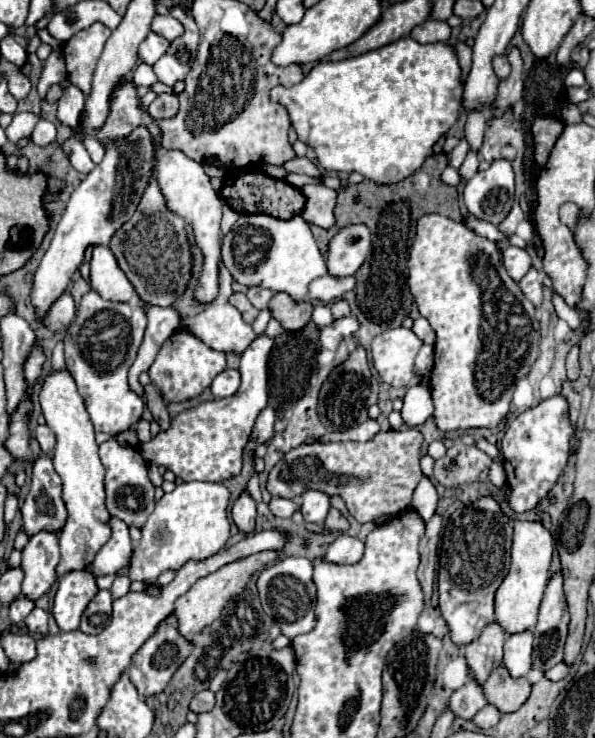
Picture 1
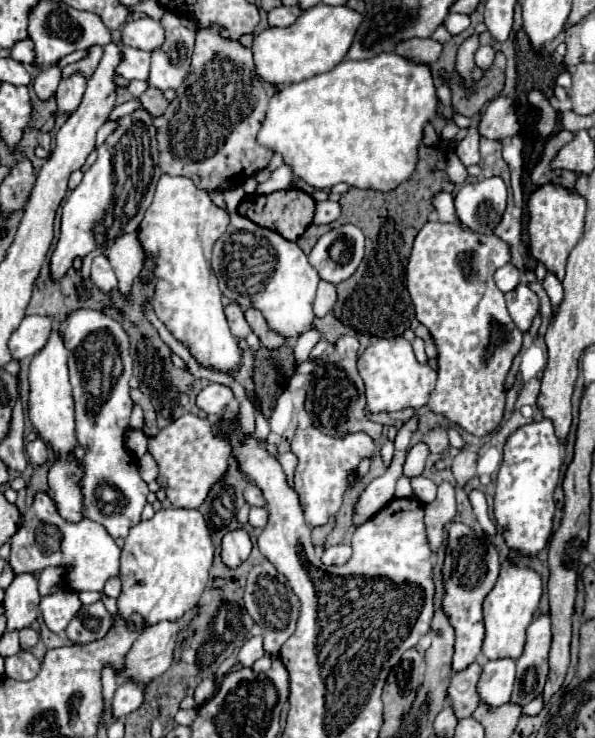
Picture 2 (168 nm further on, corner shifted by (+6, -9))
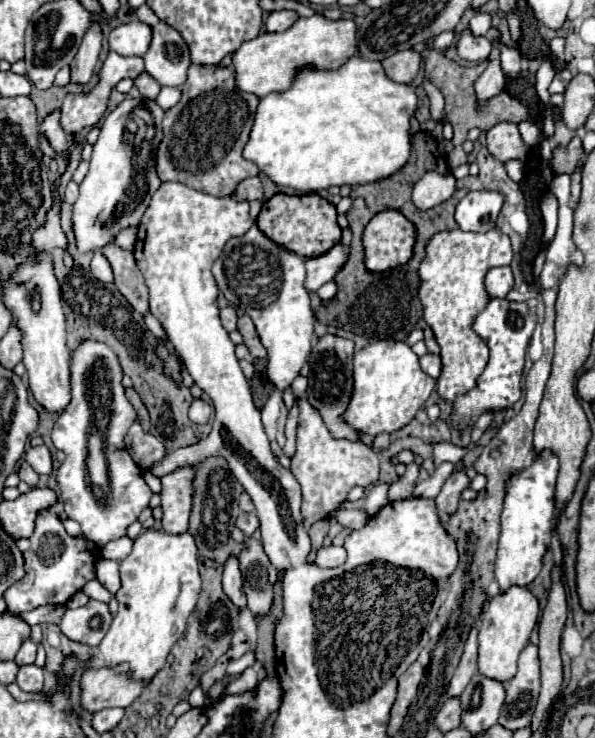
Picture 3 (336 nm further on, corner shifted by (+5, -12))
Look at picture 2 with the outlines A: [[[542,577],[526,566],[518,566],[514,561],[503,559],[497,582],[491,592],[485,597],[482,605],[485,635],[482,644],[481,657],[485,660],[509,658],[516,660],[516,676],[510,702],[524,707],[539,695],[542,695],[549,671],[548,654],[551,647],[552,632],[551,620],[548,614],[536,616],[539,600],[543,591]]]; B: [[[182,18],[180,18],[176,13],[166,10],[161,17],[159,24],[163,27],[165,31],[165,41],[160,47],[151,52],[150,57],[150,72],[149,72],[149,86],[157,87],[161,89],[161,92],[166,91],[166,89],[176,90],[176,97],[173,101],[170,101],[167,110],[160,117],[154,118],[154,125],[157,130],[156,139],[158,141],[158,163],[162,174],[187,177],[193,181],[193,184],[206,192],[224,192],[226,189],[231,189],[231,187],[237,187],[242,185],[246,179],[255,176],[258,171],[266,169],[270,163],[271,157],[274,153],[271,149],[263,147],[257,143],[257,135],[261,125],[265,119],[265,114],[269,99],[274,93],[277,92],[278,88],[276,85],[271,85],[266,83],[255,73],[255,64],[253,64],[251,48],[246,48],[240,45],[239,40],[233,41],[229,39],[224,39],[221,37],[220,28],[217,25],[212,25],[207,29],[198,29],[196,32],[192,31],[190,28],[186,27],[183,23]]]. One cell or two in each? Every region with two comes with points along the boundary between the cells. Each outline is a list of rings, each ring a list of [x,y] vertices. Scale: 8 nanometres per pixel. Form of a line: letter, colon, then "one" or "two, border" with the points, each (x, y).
A: two, border (535, 615), (527, 625), (523, 649), (516, 660)
B: two, border (196, 32), (189, 69), (177, 89)

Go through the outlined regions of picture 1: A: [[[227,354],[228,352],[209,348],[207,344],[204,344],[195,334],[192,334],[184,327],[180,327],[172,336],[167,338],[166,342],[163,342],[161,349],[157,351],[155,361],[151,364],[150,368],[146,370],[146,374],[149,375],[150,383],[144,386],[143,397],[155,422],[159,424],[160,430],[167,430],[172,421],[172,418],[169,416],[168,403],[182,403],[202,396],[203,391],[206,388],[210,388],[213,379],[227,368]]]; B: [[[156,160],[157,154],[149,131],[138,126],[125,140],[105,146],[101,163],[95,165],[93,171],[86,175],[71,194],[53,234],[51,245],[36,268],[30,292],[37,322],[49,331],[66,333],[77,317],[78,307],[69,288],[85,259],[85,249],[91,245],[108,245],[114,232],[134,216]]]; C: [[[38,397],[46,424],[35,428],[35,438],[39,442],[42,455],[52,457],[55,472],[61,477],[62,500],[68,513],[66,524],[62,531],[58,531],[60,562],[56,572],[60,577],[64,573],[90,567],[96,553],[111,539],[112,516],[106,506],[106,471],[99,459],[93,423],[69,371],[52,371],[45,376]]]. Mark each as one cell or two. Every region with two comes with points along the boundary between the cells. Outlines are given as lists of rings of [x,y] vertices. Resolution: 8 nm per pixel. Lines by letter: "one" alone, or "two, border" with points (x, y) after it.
A: two, border (150, 383), (156, 387), (160, 396), (167, 403)
B: two, border (68, 290), (50, 306), (44, 316), (44, 324)
C: two, border (46, 422), (46, 425), (55, 436), (55, 444), (51, 455)

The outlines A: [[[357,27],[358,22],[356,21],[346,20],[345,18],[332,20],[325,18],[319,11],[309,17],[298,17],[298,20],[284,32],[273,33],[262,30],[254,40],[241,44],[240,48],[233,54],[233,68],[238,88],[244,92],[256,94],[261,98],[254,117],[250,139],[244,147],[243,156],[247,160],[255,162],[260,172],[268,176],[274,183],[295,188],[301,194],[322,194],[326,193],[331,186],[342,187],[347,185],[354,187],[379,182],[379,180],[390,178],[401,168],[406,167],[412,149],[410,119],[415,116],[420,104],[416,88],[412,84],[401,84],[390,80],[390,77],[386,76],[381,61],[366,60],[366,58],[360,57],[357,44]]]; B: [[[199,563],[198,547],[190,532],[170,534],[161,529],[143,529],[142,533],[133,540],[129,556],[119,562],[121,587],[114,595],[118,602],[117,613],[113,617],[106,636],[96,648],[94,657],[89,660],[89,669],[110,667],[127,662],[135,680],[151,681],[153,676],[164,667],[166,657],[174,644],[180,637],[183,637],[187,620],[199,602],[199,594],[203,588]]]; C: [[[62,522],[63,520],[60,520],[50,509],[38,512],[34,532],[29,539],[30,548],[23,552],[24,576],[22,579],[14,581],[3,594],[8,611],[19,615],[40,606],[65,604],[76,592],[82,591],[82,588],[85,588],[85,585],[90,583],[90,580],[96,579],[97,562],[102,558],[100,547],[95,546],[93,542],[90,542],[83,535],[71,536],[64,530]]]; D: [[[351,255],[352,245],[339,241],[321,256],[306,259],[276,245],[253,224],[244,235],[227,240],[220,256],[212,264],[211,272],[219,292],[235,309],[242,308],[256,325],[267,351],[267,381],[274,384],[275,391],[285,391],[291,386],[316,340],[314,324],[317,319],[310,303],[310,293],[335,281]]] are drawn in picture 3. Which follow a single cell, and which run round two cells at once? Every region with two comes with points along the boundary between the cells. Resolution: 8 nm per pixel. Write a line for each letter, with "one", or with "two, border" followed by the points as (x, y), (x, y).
A: two, border (358, 55), (350, 57), (336, 69), (303, 67), (285, 90), (271, 91), (261, 98)
B: one
C: one
D: two, border (306, 259), (304, 262), (306, 271), (304, 285), (310, 292)

